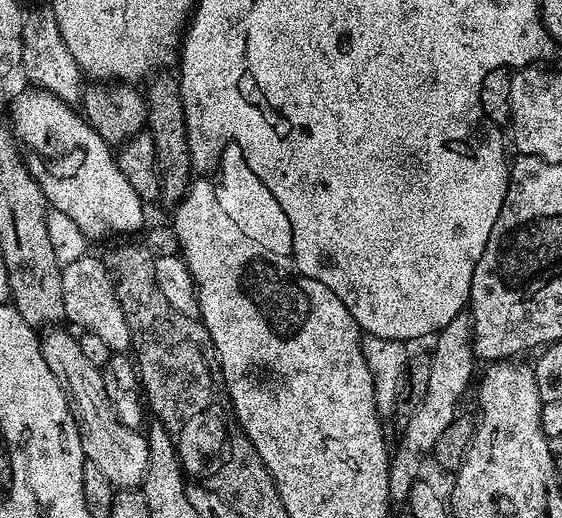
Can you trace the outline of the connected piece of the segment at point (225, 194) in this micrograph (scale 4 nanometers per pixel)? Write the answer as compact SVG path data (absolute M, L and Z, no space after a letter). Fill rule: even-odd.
M228 143L222 149L222 161L216 171L218 179L215 182L206 182L210 180L194 180L190 183L190 189L186 192L185 198L210 198L214 194L214 202L222 206L222 214L234 222L234 230L242 234L242 238L250 238L254 246L262 246L266 254L274 254L274 258L282 258L288 268L288 252L292 251L288 246L288 218L286 212L280 212L278 204L272 200L272 196L264 190L264 186L248 172L244 166L240 152L236 144Z

